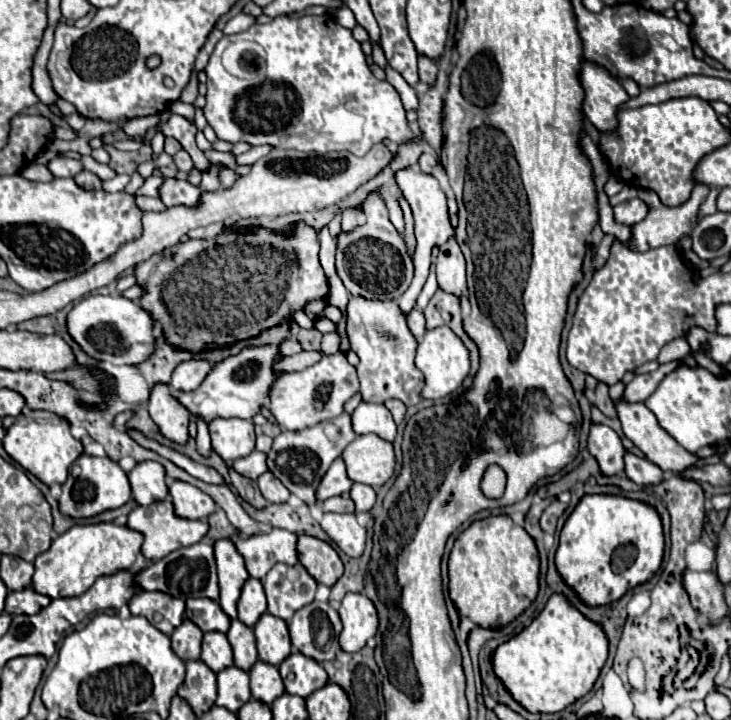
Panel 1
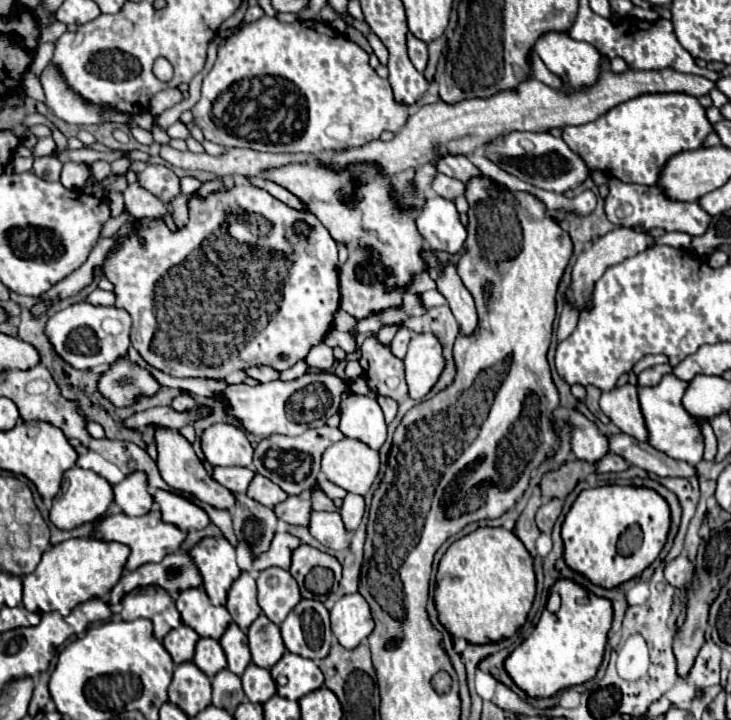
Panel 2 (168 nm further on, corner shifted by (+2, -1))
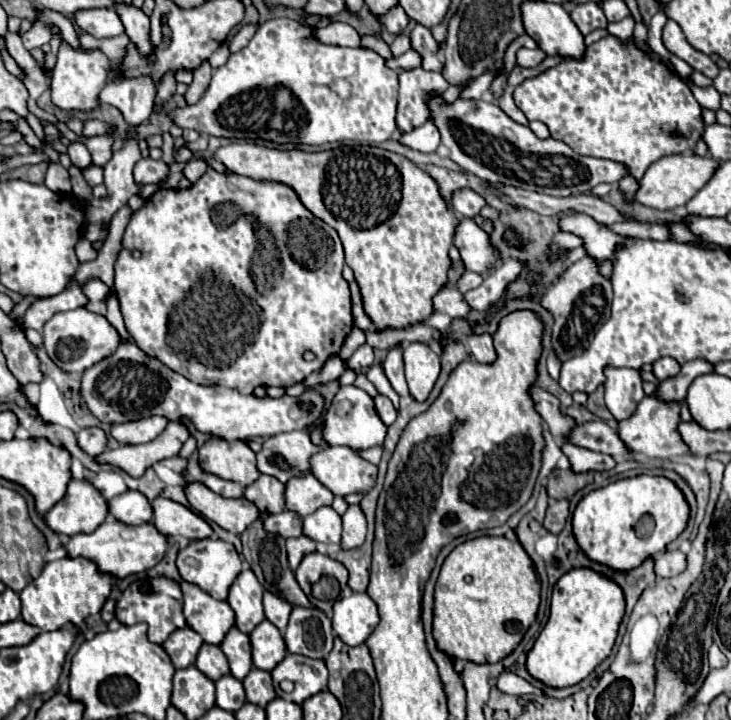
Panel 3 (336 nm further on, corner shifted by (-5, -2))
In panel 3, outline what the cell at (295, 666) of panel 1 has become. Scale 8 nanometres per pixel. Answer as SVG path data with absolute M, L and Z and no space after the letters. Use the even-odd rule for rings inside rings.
M287 653L287 657L271 671L271 675L273 675L277 695L293 703L303 703L307 697L327 689L325 661L311 661L309 657L303 657L303 655ZM283 679L289 679L295 683L293 693L283 693L279 689L279 683Z

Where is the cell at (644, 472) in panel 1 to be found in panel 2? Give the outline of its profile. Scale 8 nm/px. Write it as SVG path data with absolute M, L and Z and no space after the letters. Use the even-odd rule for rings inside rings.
M608 452L608 454L604 456L604 460L598 460L596 466L598 466L600 472L622 472L622 470L628 468L626 460L620 458L618 454L612 454L612 452Z

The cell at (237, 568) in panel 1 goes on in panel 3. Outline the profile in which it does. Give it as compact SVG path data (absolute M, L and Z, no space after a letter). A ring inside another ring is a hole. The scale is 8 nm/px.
M209 537L201 541L191 541L189 545L185 545L177 557L177 569L187 583L195 583L203 591L207 591L211 597L225 601L231 583L241 573L241 557L231 543Z

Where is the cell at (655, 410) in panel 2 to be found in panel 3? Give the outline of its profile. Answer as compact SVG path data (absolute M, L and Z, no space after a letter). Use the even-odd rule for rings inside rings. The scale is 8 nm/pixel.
M655 393L645 395L643 401L639 403L639 409L635 411L635 417L621 421L617 427L617 433L619 433L619 437L623 437L625 445L633 453L641 453L651 459L667 459L667 461L689 457L691 449L687 449L687 445L683 443L679 429L677 429L679 421L681 421L679 409L681 409L681 401L663 401Z

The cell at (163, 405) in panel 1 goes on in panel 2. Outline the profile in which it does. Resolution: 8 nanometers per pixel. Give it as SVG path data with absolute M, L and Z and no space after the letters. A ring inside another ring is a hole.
M158 428L156 434L154 434L154 440L156 440L156 446L158 446L158 460L156 462L158 462L158 468L160 468L160 476L170 488L174 488L178 492L186 492L186 494L194 496L196 500L200 500L204 504L210 504L218 510L228 510L230 512L234 508L236 496L232 492L228 492L224 486L216 484L216 480L212 480L206 474L202 462L198 460L190 442L184 436L174 434L168 428Z

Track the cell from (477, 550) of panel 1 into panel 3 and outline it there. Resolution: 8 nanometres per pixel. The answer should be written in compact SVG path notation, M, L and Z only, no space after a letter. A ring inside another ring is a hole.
M485 535L457 545L445 559L435 585L433 637L437 647L453 659L501 661L535 621L539 589L533 561L519 541Z

